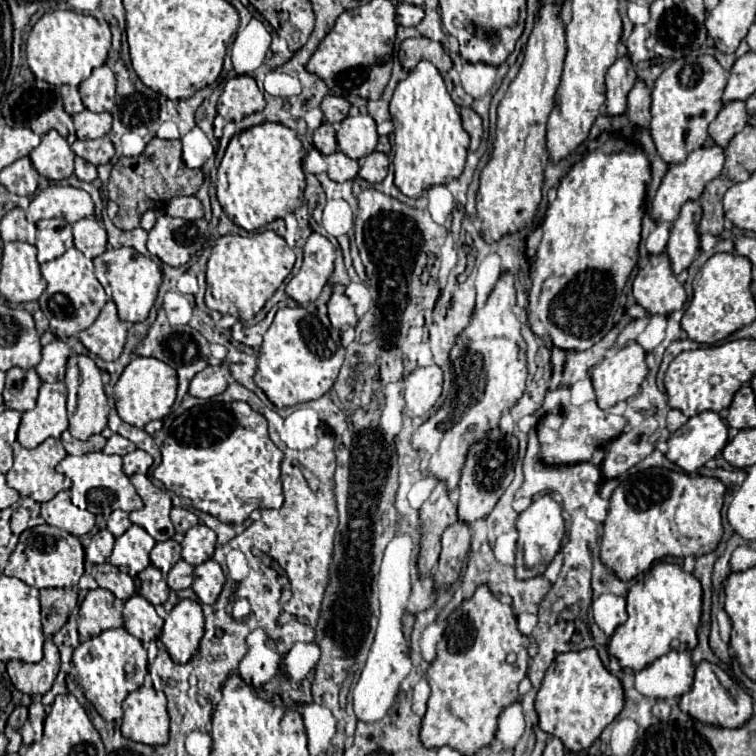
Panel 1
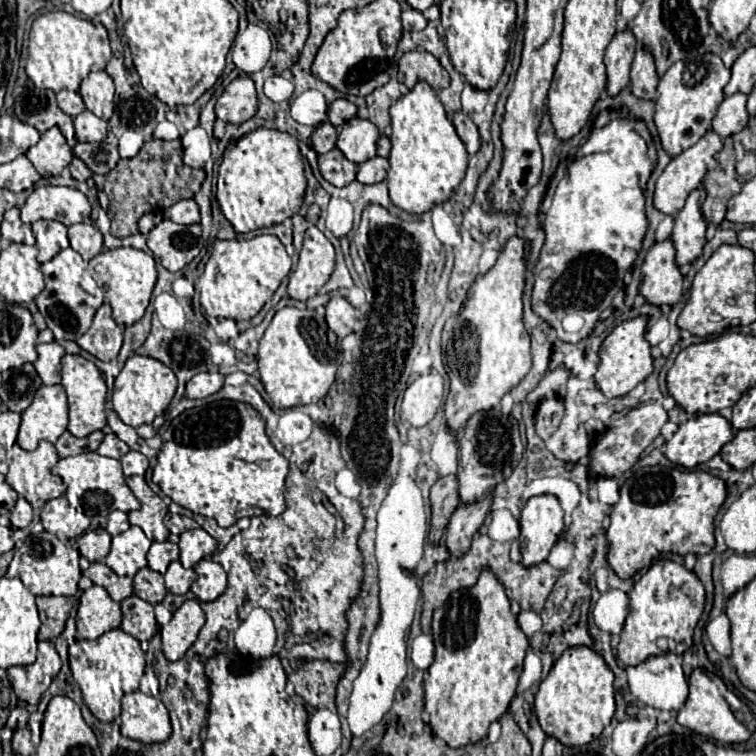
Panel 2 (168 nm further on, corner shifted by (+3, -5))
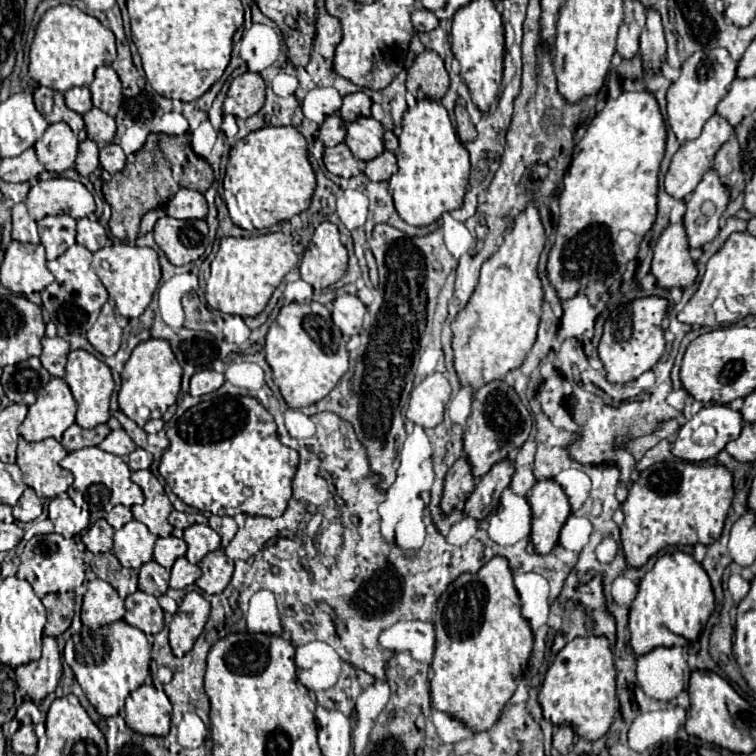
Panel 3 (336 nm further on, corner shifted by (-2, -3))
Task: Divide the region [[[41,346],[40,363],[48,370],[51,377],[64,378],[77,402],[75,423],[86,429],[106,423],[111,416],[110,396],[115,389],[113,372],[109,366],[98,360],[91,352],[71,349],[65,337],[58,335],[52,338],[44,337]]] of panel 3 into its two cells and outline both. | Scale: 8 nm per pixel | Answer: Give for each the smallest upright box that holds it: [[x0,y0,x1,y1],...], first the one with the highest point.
[[40,335,71,378],[64,349,115,428]]

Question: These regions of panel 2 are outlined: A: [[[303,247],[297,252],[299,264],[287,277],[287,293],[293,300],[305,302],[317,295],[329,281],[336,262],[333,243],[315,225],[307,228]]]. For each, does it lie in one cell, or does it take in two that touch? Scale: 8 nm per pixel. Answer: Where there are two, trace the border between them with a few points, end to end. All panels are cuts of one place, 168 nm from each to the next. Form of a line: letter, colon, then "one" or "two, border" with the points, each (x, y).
A: one

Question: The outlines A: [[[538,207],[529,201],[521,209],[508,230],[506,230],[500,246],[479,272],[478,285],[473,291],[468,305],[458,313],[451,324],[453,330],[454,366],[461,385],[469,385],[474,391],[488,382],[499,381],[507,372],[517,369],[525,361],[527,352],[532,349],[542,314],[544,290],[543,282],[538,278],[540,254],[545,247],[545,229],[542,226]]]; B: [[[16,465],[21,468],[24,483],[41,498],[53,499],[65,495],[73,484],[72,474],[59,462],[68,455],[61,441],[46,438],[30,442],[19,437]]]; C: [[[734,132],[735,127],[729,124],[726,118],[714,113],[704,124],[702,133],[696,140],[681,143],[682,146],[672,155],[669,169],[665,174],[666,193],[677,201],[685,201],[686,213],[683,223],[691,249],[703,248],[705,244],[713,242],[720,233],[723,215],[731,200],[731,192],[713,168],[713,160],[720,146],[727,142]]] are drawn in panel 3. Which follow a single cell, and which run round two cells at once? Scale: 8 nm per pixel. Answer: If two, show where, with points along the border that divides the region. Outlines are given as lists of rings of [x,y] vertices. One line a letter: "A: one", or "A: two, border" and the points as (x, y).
A: one
B: one
C: two, border (712, 167), (703, 174), (685, 200)

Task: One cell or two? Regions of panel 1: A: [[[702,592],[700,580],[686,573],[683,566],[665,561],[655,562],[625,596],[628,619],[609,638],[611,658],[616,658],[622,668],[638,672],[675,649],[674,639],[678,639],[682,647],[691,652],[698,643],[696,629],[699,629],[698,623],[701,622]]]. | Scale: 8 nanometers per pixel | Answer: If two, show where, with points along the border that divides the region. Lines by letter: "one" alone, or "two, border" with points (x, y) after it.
A: one

